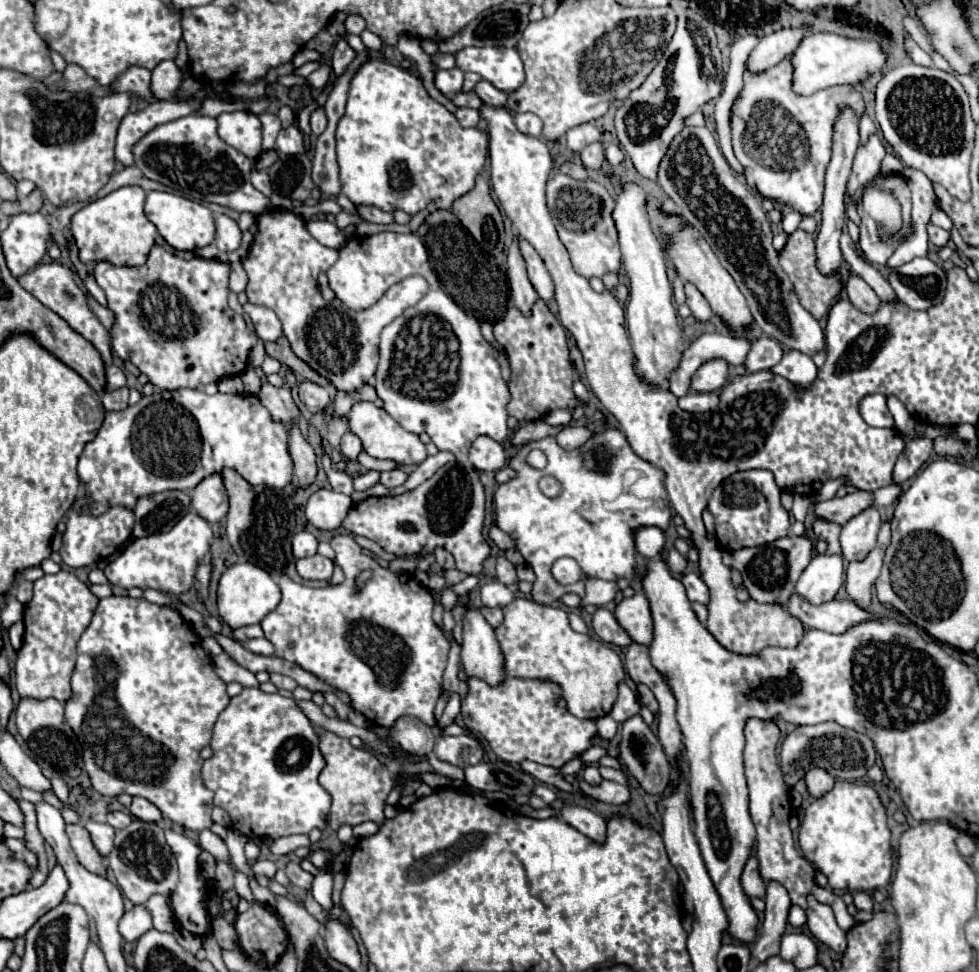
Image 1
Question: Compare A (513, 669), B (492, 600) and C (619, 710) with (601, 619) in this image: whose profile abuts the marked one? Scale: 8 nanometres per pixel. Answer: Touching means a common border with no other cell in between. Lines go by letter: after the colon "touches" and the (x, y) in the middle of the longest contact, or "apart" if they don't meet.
A: touches (602, 641)
B: apart
C: apart

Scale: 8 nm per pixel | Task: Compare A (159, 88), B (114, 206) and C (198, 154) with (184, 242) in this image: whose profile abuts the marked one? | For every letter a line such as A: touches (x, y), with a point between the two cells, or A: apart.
A: apart
B: touches (147, 216)
C: touches (191, 198)

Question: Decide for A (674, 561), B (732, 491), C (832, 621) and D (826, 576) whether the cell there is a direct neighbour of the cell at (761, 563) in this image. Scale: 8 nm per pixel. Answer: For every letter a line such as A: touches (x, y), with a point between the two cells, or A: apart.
A: apart
B: touches (756, 545)
C: touches (788, 599)
D: touches (801, 573)

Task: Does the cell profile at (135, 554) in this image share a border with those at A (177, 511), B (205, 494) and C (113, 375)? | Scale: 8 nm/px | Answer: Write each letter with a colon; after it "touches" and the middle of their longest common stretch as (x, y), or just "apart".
A: touches (165, 532)
B: touches (200, 515)
C: apart

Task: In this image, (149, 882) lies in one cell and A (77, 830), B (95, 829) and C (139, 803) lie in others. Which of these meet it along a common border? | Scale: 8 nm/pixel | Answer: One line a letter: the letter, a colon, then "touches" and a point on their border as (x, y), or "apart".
A: touches (106, 865)
B: touches (113, 844)
C: touches (145, 821)

